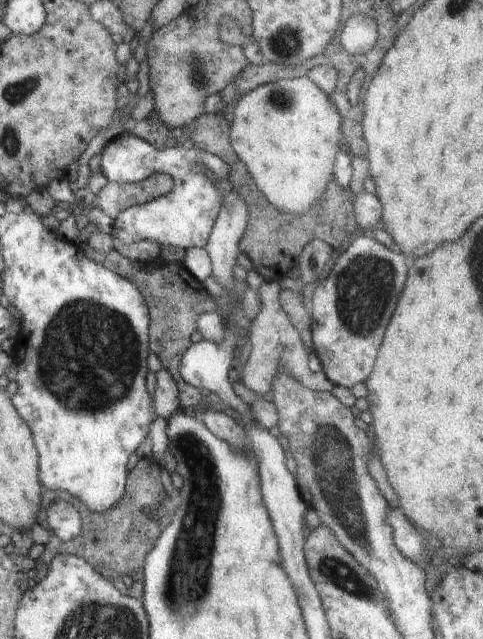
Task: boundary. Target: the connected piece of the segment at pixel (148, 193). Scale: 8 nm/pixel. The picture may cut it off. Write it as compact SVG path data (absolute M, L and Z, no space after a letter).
M167 174L158 176L156 188L142 188L142 184L124 184L122 181L108 181L96 195L95 205L110 218L115 219L125 208L144 204L166 196L173 187L173 178Z

